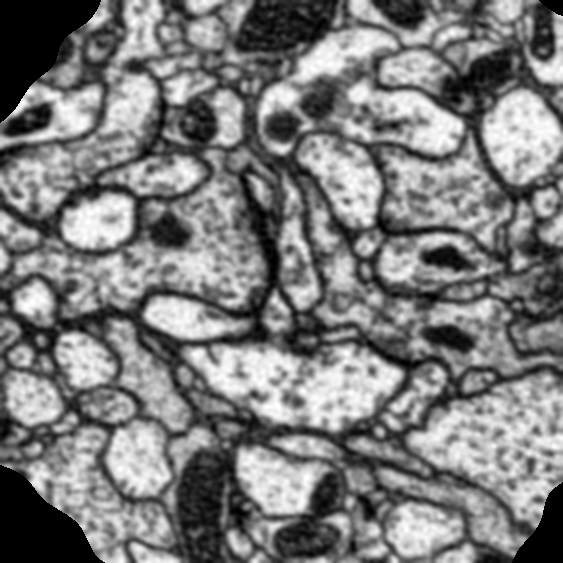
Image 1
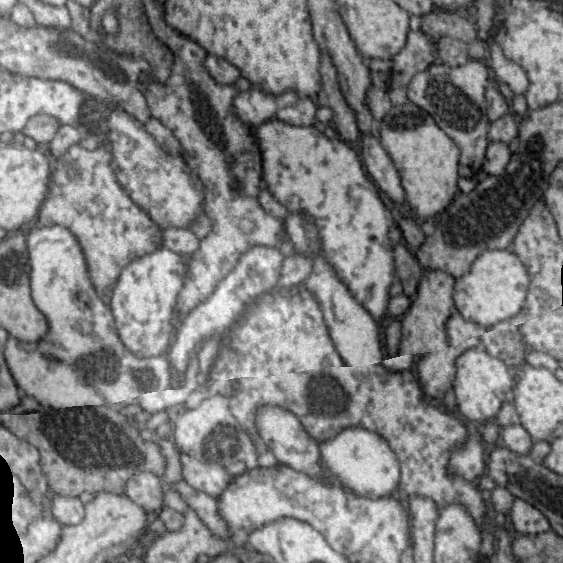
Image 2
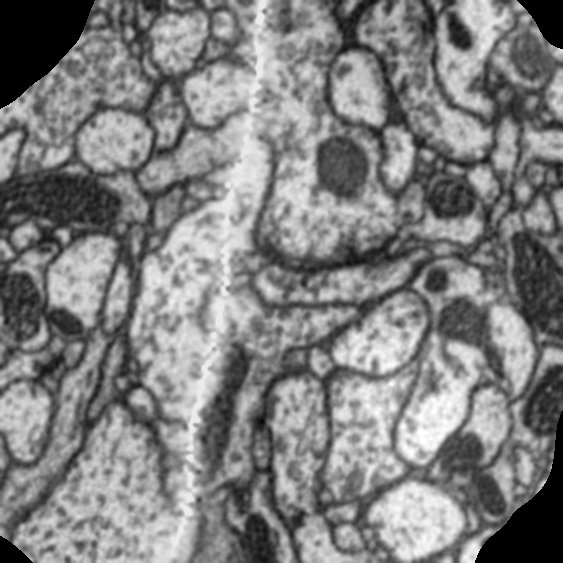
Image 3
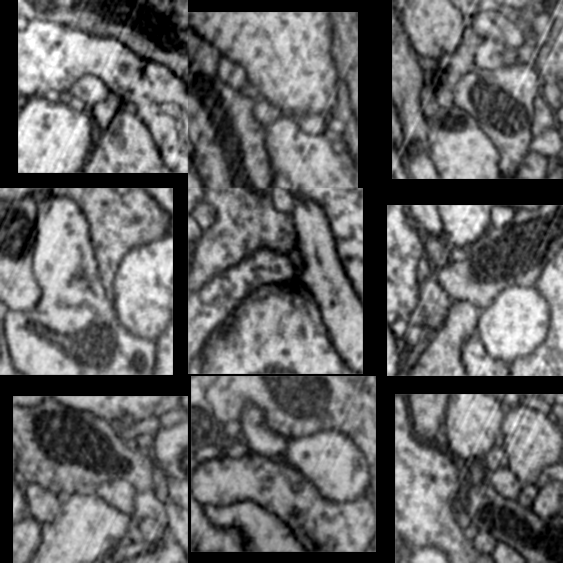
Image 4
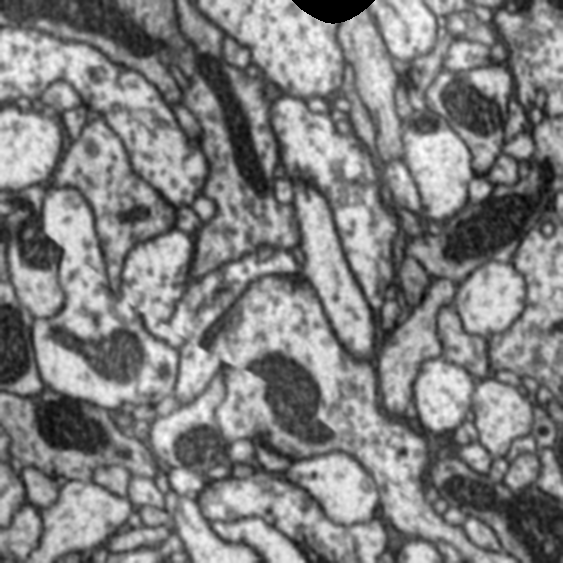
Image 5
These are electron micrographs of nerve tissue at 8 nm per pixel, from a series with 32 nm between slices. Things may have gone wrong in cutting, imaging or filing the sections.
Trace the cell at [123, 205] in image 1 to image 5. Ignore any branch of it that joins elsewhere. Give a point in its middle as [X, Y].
[349, 495]

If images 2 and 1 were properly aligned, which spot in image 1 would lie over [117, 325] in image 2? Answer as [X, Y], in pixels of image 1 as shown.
[342, 139]

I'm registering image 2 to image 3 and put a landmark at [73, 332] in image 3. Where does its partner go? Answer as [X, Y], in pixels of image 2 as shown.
[394, 118]

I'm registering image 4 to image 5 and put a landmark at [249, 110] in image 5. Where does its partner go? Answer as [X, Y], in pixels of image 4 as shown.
[242, 129]

